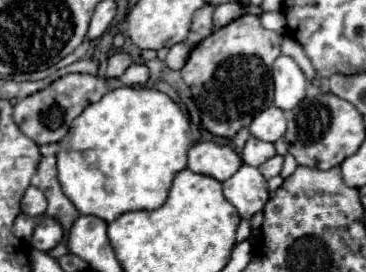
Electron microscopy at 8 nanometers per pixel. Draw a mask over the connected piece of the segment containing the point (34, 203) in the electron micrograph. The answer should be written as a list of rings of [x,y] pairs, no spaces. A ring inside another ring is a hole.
[[[30,186],[26,190],[20,206],[22,206],[22,212],[28,216],[42,216],[46,212],[46,198],[36,186]]]

